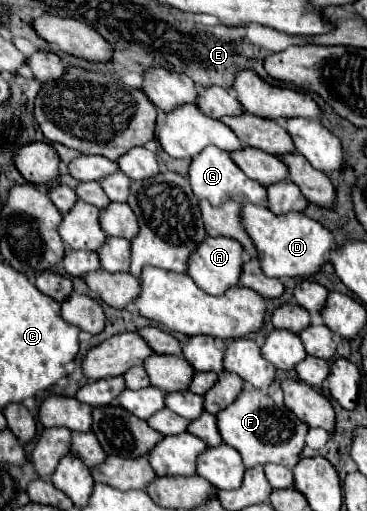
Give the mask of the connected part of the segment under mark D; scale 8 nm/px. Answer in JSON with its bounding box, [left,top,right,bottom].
[241,203,335,279]

